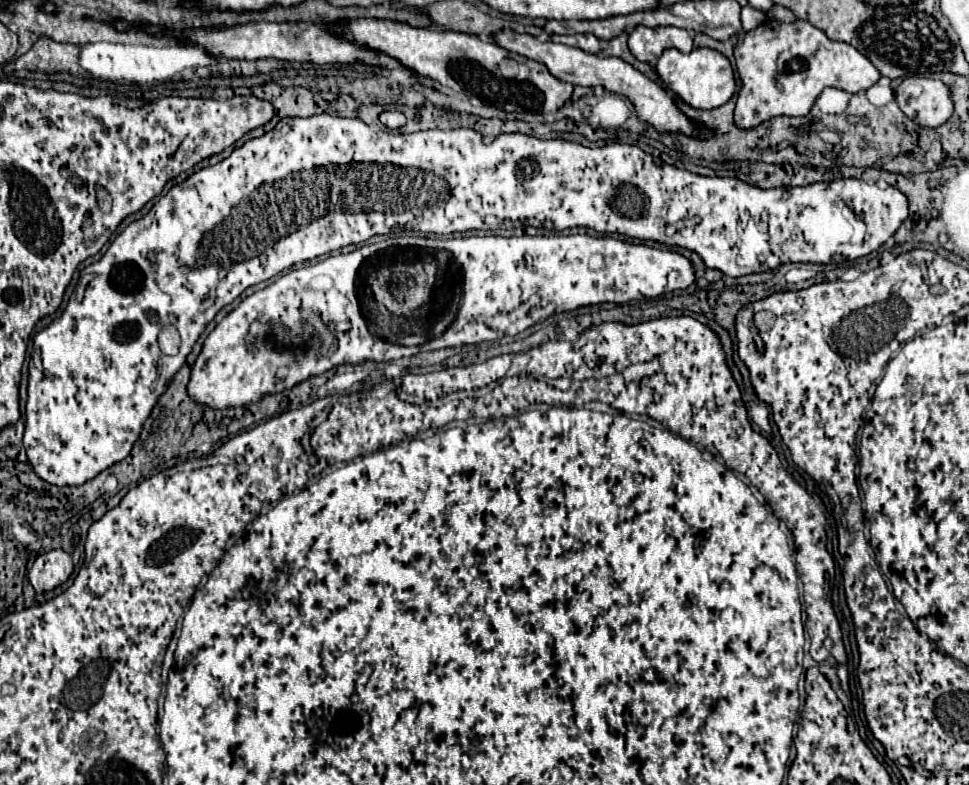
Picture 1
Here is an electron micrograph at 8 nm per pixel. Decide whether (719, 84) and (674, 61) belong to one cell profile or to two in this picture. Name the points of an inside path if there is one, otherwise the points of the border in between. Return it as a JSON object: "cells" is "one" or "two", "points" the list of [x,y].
{"cells":"one","points":[[697,71]]}

